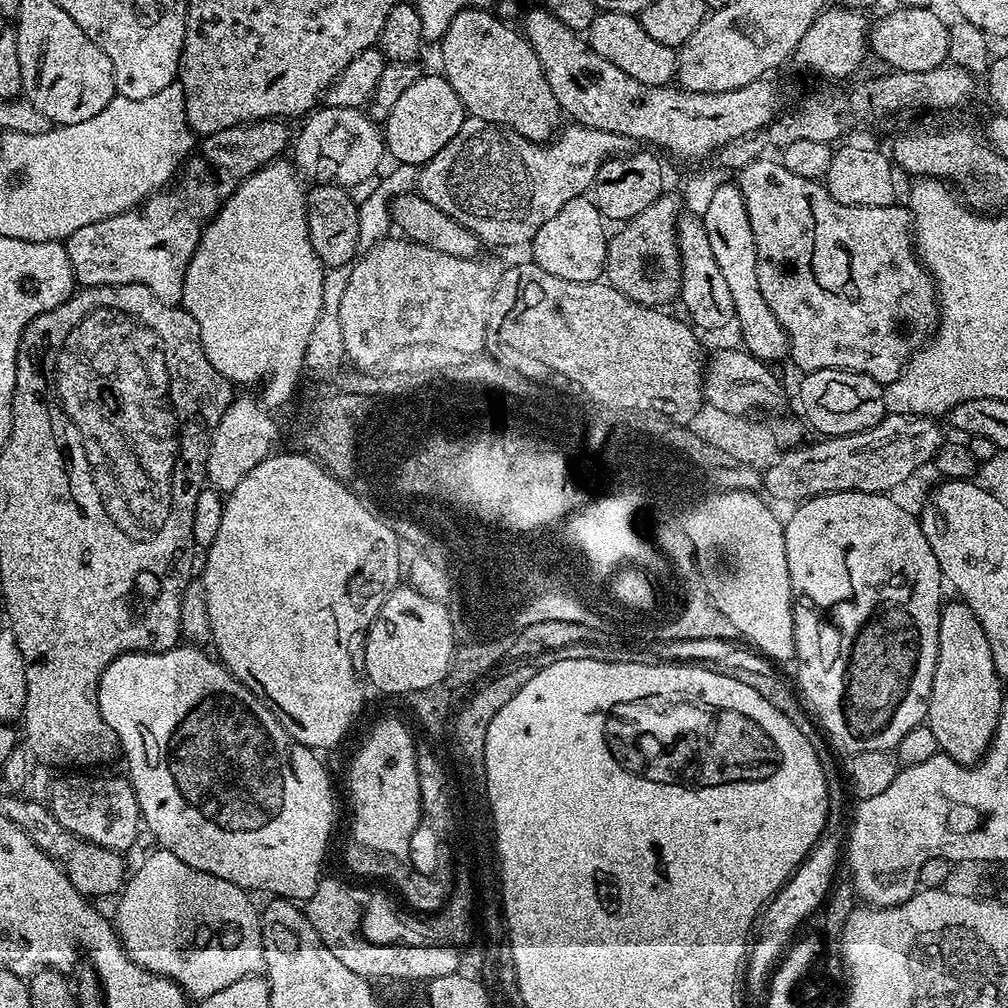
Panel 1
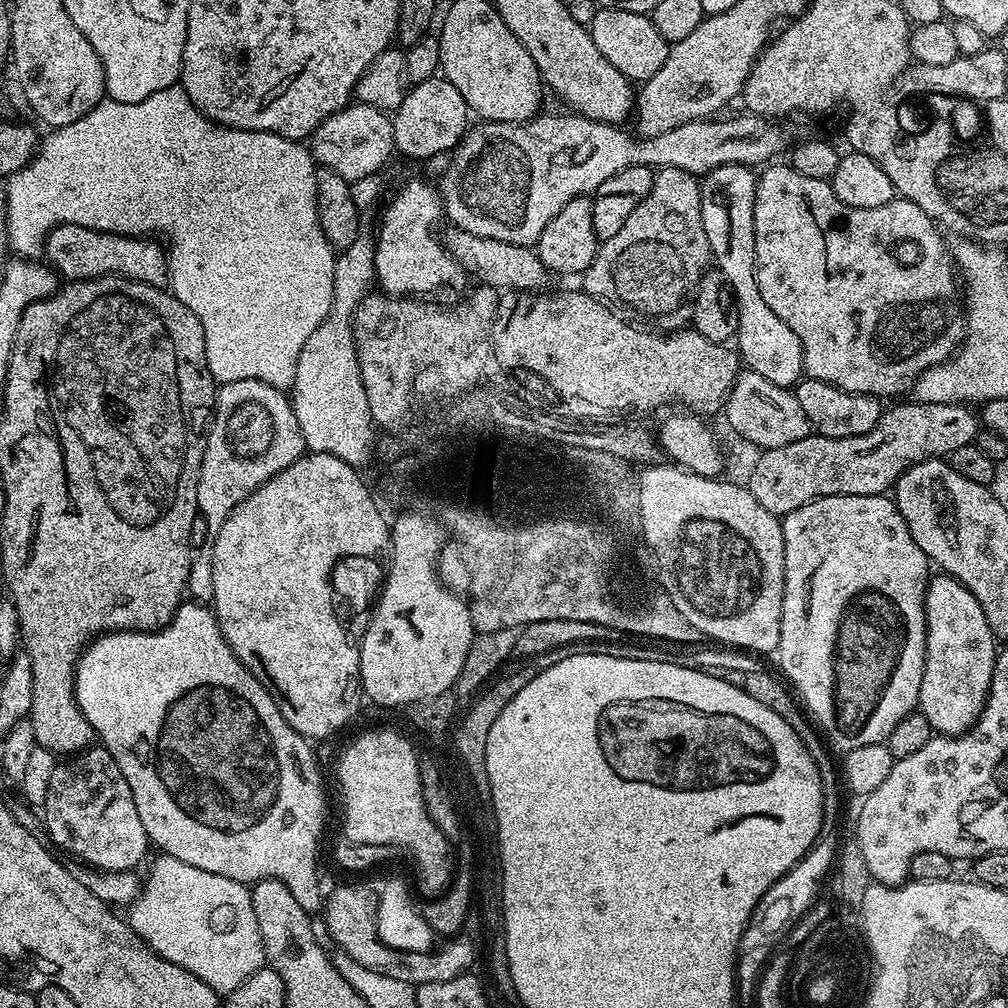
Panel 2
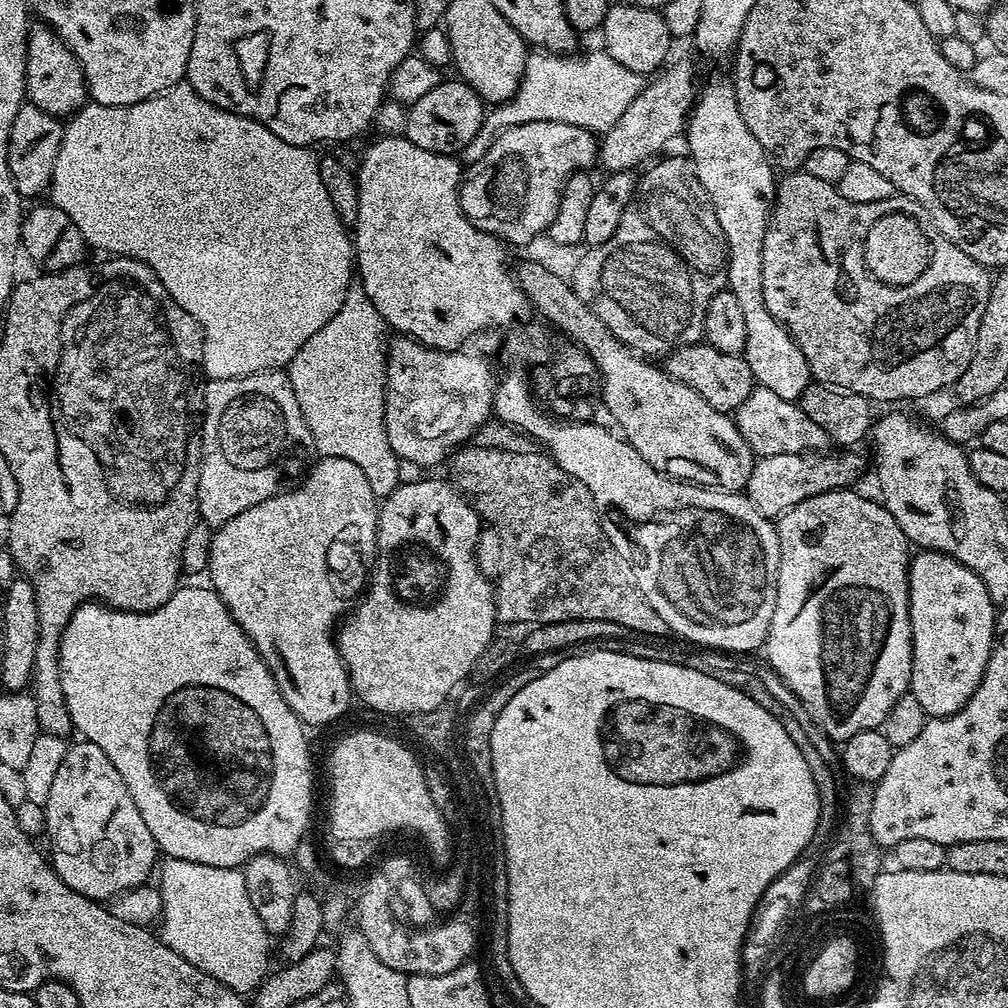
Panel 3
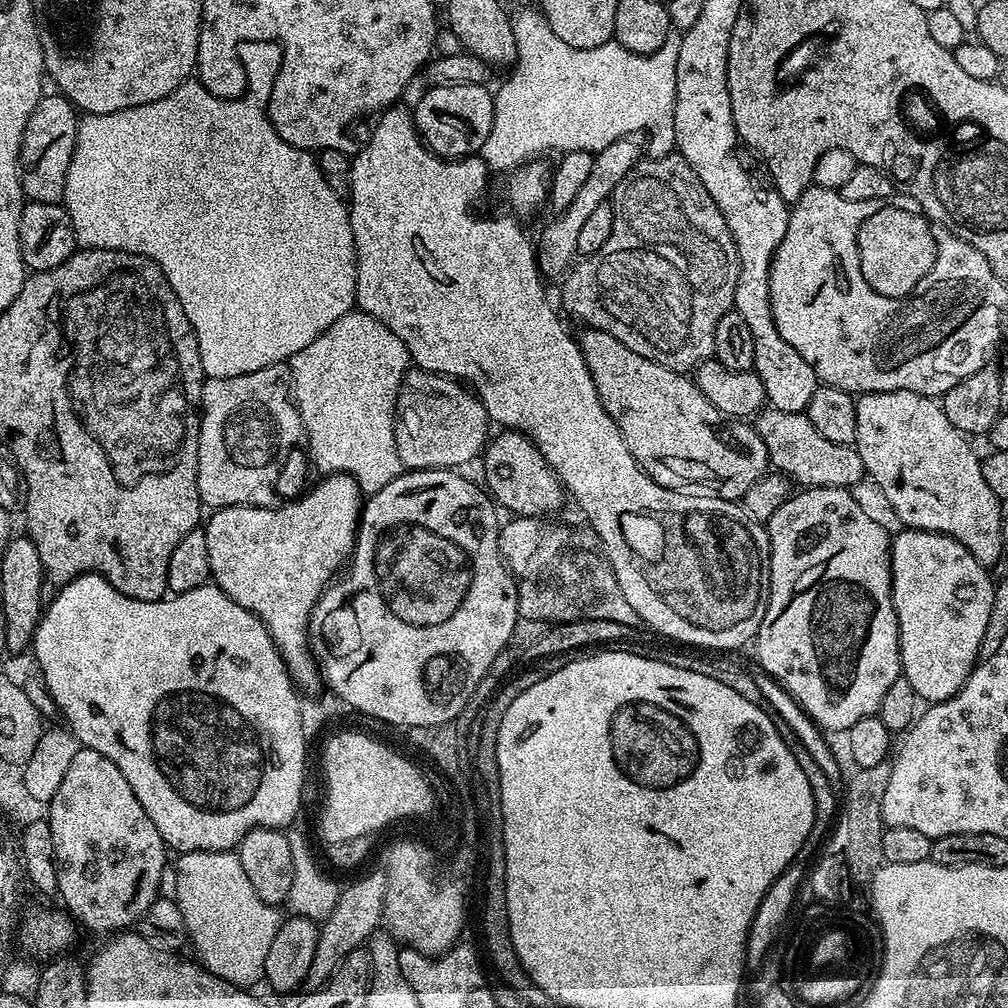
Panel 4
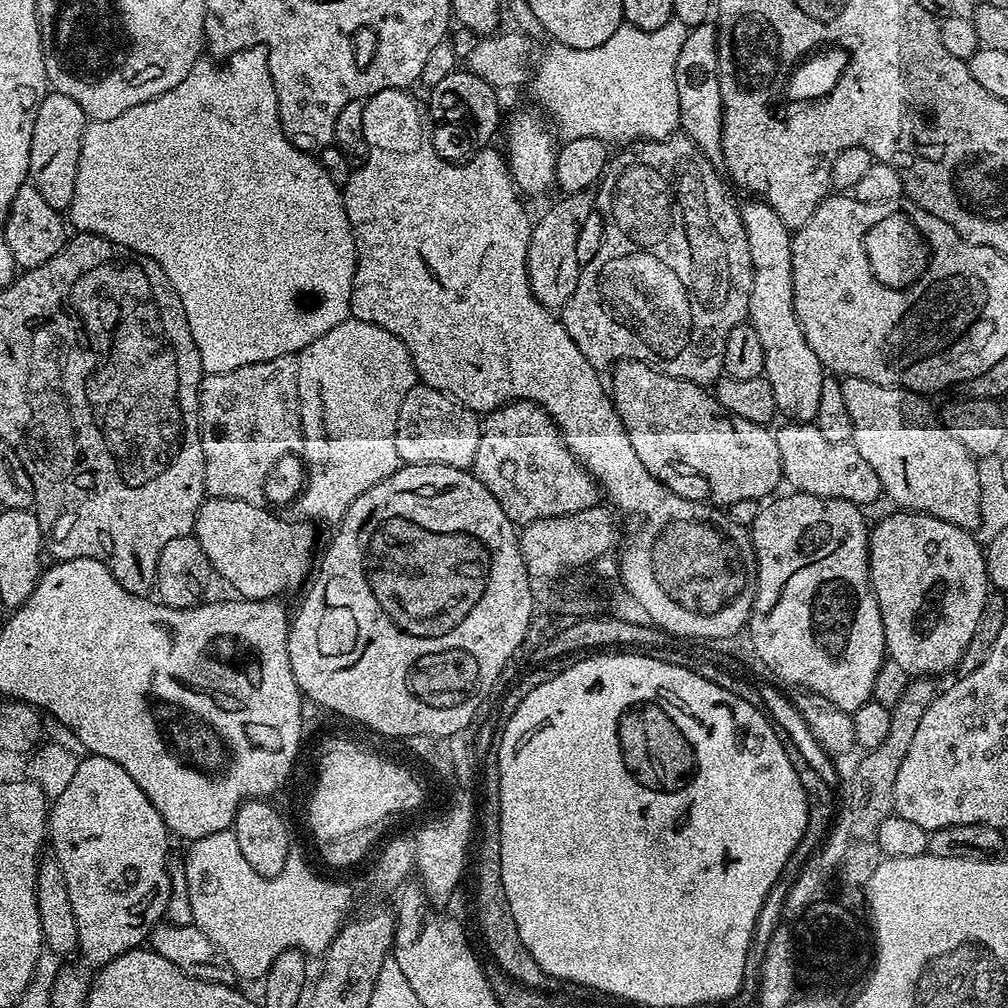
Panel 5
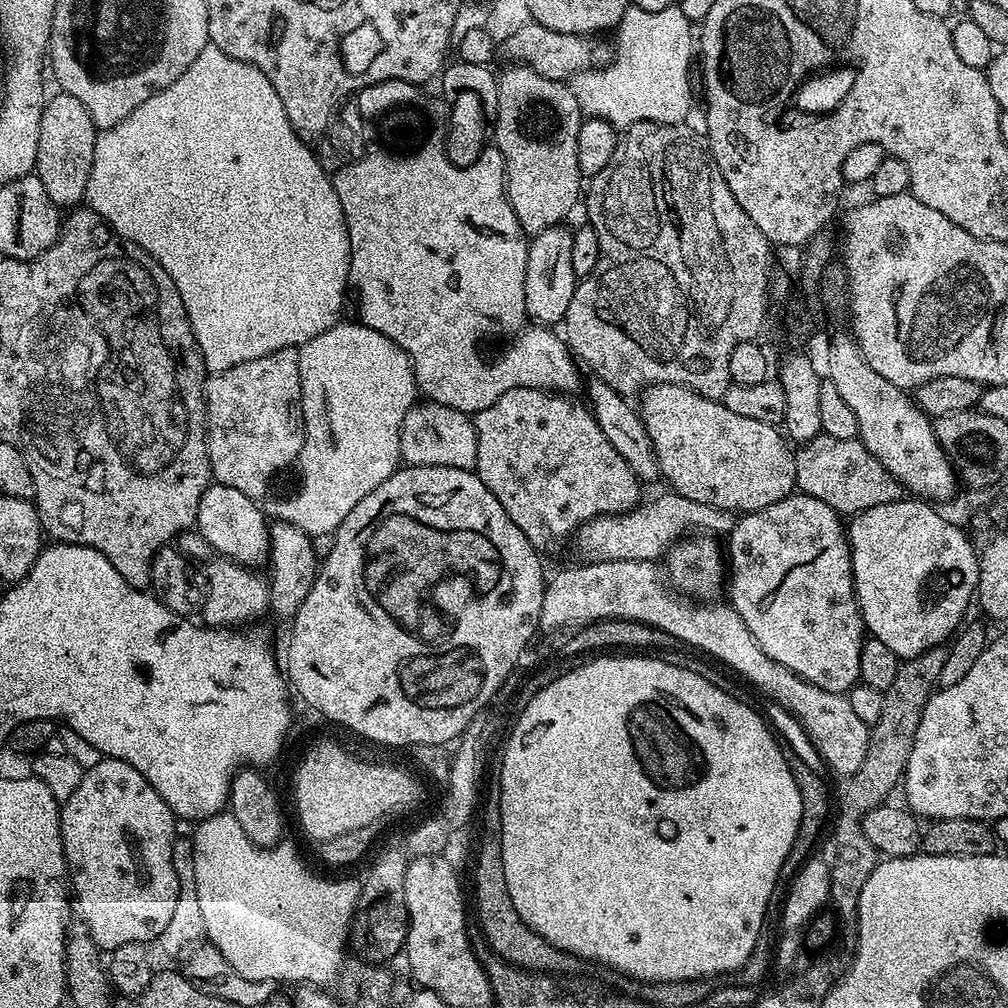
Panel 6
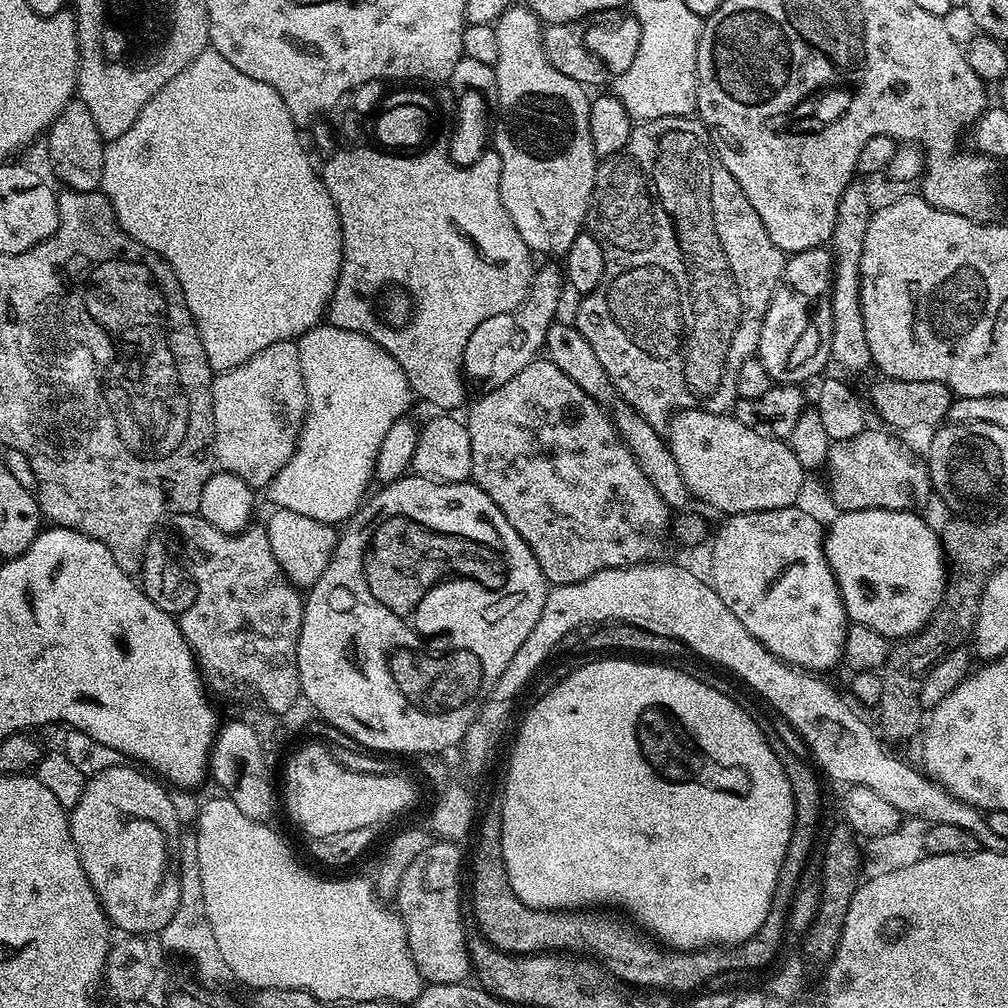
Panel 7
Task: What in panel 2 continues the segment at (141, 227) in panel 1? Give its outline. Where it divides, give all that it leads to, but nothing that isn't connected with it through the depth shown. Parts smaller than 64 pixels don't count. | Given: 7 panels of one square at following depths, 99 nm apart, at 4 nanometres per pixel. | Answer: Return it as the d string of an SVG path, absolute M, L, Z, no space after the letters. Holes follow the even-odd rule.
M59 224L48 231L43 255L48 256L47 263L68 282L93 280L99 276L125 276L127 280L160 286L168 279L166 248L156 238L119 236L113 232L90 230L86 226Z

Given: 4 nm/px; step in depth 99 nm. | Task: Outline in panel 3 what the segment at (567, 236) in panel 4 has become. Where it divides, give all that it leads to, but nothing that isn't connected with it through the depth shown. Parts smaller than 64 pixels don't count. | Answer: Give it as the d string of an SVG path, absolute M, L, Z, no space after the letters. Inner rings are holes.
M668 66L652 79L640 89L638 98L634 98L634 102L626 106L622 118L618 118L618 122L614 122L614 126L610 126L610 130L603 133L598 144L598 164L605 168L605 173L632 172L639 164L647 165L665 151L663 148L667 146L668 140L685 131L688 114L692 111L698 95L698 83L696 84L696 76L692 73L691 66Z

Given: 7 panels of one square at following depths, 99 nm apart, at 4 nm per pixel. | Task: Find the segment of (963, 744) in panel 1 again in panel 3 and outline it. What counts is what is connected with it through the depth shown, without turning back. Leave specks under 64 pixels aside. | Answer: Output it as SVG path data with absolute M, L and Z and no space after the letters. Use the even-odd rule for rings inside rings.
M920 550L908 561L908 609L912 631L910 694L918 698L918 703L929 718L952 716L962 710L966 702L970 702L974 690L978 690L986 674L986 666L992 657L994 641L998 636L997 605L992 603L990 594L986 594L986 586L982 586L982 578L978 578L974 570L970 570L953 556Z

